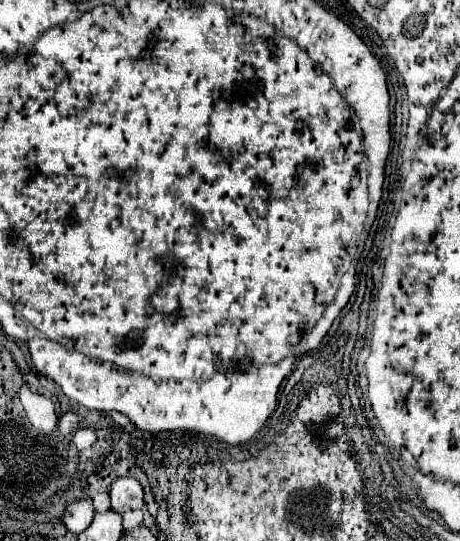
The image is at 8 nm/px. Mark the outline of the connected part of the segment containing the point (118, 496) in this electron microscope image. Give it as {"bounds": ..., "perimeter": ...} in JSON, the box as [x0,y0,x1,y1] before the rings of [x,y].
{"bounds":[111,478,143,514],"perimeter":[[[119,478],[111,486],[111,510],[117,514],[123,514],[125,510],[135,510],[141,508],[143,504],[143,488],[141,484],[131,478]]]}

